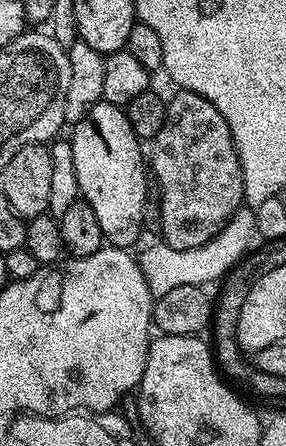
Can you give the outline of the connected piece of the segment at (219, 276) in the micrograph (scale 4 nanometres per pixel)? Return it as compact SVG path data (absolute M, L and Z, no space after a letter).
M241 207L228 221L227 226L209 243L188 249L174 249L165 243L158 243L159 245L149 246L143 254L138 254L137 260L145 275L145 283L149 283L151 296L156 298L165 295L165 291L173 291L173 287L207 287L210 286L210 281L222 282L223 278L252 252L254 245L251 244L254 241L257 241L255 210L251 207Z

